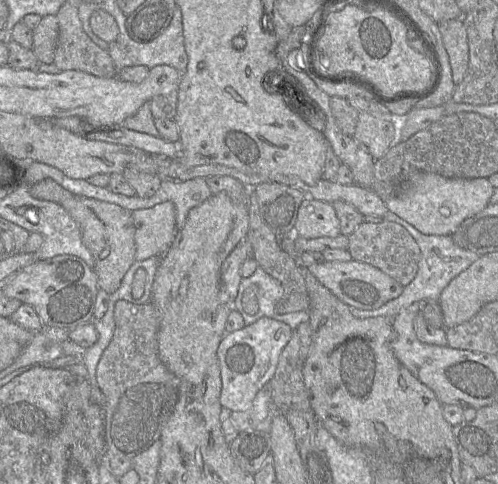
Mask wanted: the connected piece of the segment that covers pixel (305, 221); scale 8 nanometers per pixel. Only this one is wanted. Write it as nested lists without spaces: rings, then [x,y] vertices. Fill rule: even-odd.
[[[306,195],[298,210],[295,235],[309,239],[341,235],[340,221],[333,205]]]

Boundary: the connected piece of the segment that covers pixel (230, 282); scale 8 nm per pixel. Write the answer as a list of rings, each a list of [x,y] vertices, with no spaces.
[[[245,238],[231,251],[221,266],[220,299],[224,303],[232,303],[237,296],[242,279],[240,268],[244,261],[252,256],[252,245]]]

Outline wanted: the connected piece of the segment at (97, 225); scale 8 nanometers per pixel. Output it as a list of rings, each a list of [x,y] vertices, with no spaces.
[[[51,178],[33,184],[30,194],[39,200],[55,202],[67,211],[79,226],[82,242],[95,260],[98,287],[110,295],[114,293],[135,261],[135,227],[131,212],[114,203],[75,195]]]

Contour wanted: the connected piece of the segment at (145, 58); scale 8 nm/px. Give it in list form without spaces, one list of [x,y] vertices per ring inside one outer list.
[[[177,6],[168,27],[157,38],[146,43],[139,43],[129,37],[126,29],[119,32],[116,44],[130,60],[130,66],[146,66],[149,69],[157,65],[169,65],[184,73],[188,64],[188,56],[184,46],[182,12]]]

